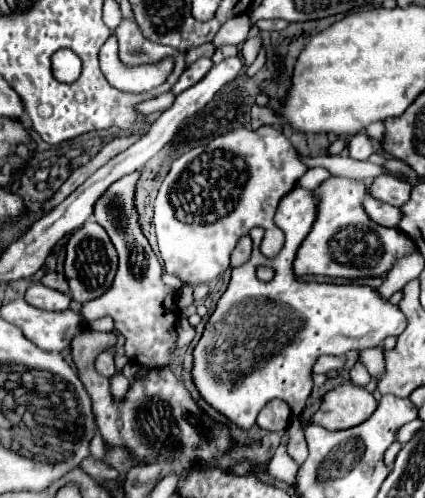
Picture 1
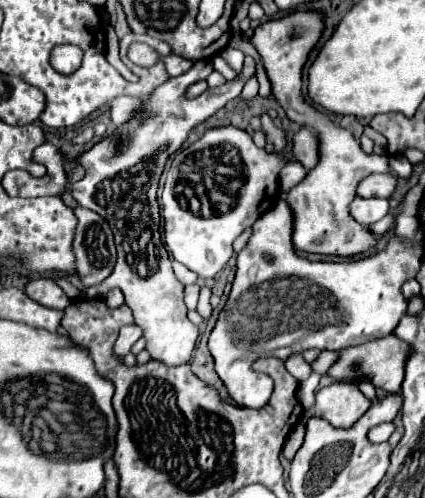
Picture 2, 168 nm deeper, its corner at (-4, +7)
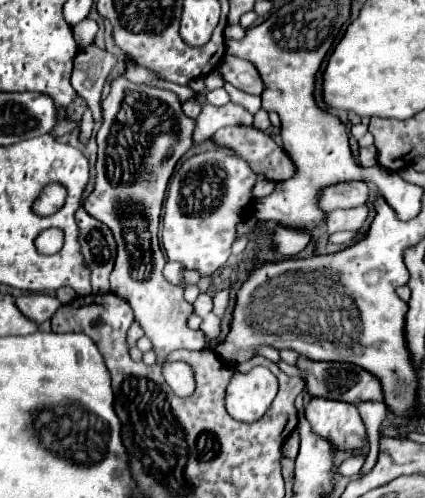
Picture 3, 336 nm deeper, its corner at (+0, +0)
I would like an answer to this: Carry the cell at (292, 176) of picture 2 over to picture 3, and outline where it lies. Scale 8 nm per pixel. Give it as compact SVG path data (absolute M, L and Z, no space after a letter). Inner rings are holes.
M258 179L258 181L256 181L256 187L254 187L254 191L252 191L252 197L254 197L254 199L260 199L260 197L270 195L270 193L274 191L274 185L276 185L276 183L272 183L272 181L268 181L268 179Z

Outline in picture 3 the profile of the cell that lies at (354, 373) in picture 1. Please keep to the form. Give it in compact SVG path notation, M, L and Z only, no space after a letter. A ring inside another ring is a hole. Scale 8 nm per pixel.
M364 401L364 403L358 403L358 411L360 411L360 417L362 417L362 421L366 425L366 431L368 431L368 441L370 441L368 455L376 457L380 427L386 419L386 405L384 403L374 403L374 401Z

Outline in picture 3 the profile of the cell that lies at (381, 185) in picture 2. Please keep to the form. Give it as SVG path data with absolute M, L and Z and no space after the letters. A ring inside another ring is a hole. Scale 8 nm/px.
M346 181L336 183L330 187L324 187L318 193L318 207L322 211L334 211L334 209L350 209L364 205L368 199L368 187L364 181Z

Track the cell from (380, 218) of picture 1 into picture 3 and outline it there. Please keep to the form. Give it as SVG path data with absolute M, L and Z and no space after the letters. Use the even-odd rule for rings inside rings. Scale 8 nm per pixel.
M354 207L354 209L338 209L332 211L330 215L326 215L324 227L328 233L336 233L336 231L358 231L364 221L368 217L368 207Z

